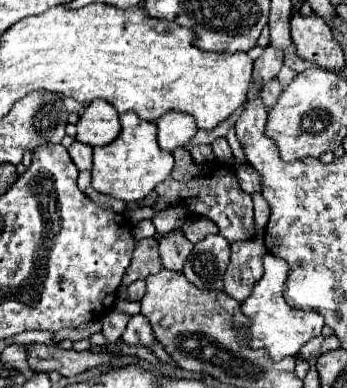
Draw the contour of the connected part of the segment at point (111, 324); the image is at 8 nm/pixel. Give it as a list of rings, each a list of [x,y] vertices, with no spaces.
[[[112,308],[112,310],[102,318],[102,322],[104,322],[102,334],[106,336],[106,342],[108,342],[108,344],[114,344],[114,342],[120,340],[122,332],[124,332],[124,328],[126,328],[126,324],[128,324],[128,320],[130,320],[130,314],[124,314],[124,312],[116,310],[116,308]]]

